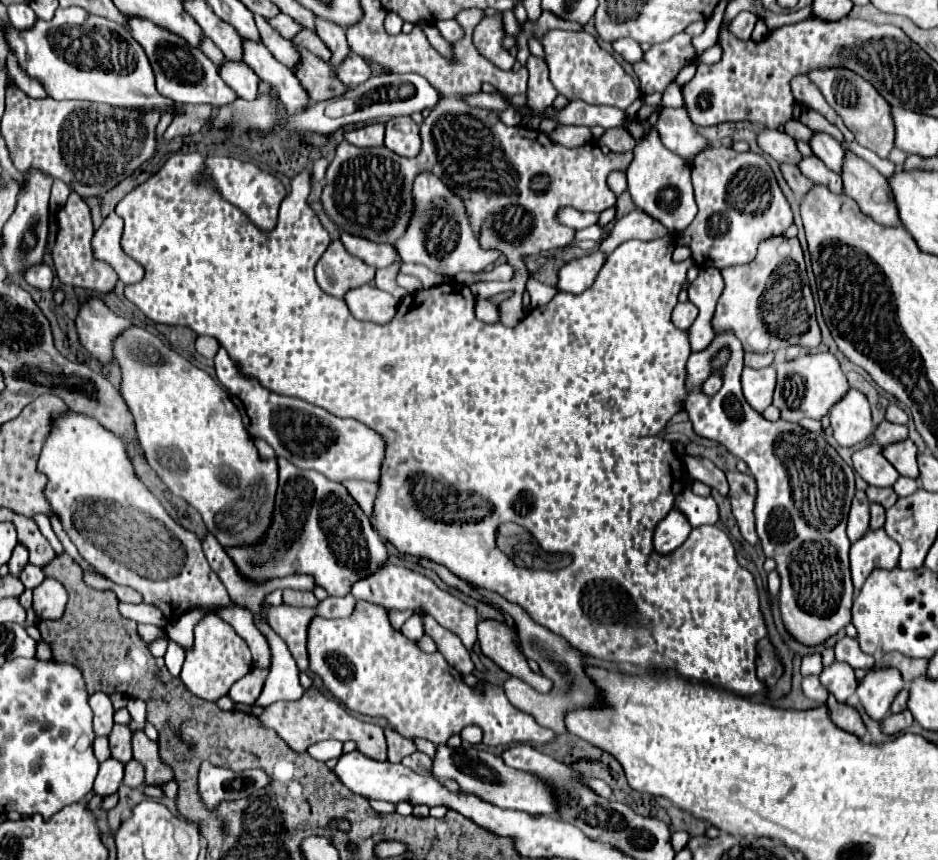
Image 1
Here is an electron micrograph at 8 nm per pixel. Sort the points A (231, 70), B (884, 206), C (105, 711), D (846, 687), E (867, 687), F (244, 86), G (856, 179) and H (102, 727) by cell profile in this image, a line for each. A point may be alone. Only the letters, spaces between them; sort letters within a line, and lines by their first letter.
A F
B G
C H
D
E

